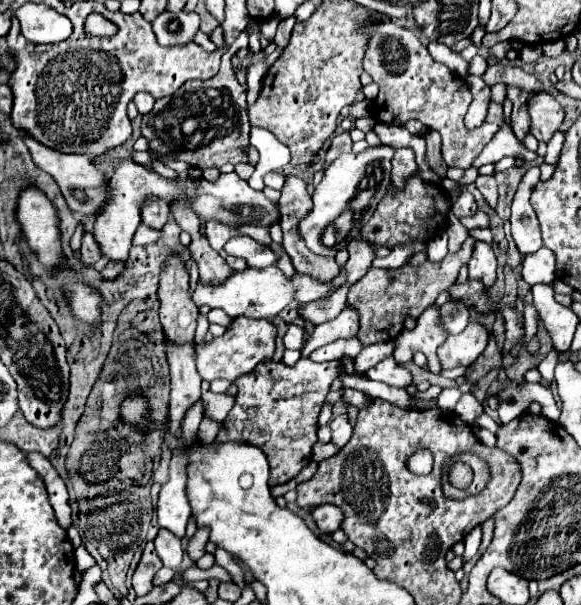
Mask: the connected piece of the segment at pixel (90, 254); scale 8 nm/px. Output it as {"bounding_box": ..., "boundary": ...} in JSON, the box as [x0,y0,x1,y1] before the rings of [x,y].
{"bounding_box":[79,234,101,266],"boundary":[[[85,234],[85,236],[83,236],[83,246],[81,246],[79,252],[81,252],[81,260],[83,260],[87,266],[93,266],[93,264],[101,258],[99,244],[95,244],[93,234]]]}

